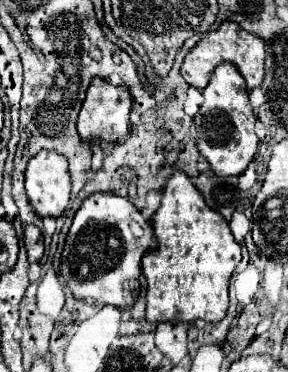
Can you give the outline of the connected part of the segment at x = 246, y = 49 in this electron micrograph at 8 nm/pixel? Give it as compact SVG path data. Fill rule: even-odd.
M222 22L222 26L210 34L206 34L184 58L182 64L182 76L184 80L198 88L204 90L208 86L210 74L214 72L214 68L222 62L230 62L238 68L238 72L244 76L248 90L260 86L262 78L264 78L264 40L260 40L254 34L248 34L246 30L242 30L236 22Z

